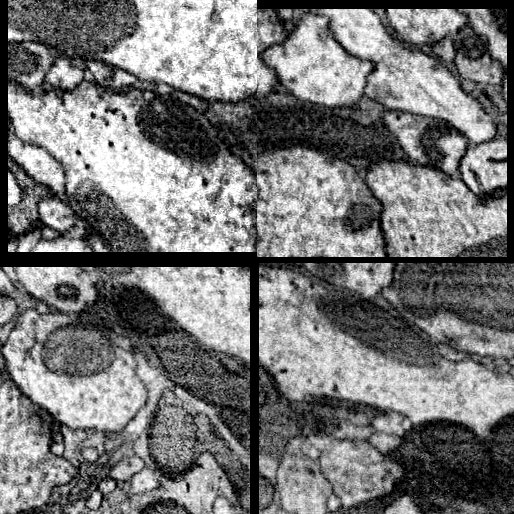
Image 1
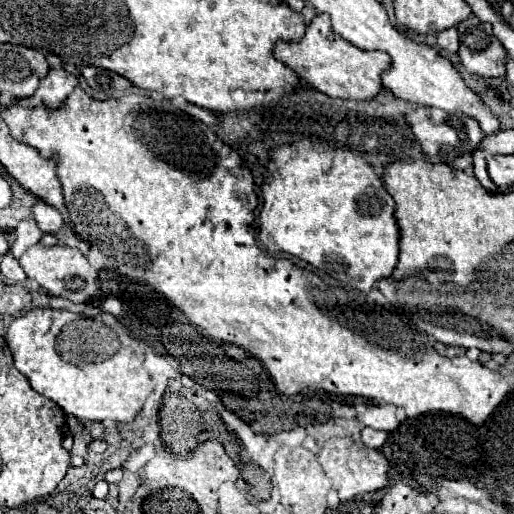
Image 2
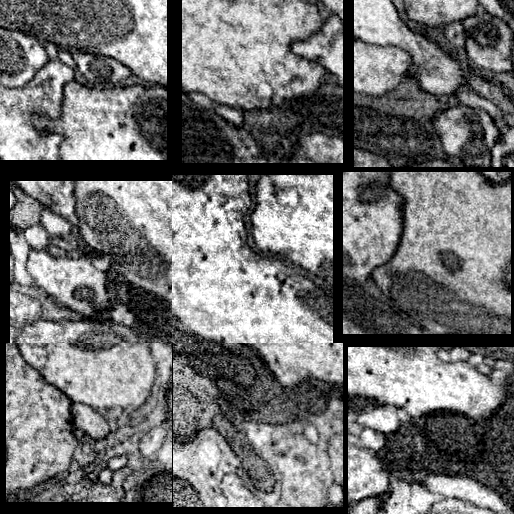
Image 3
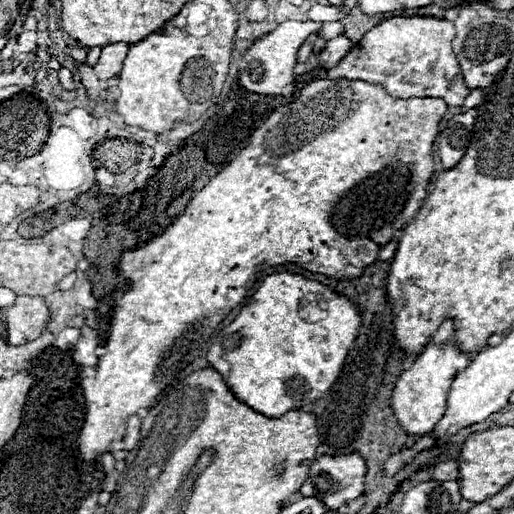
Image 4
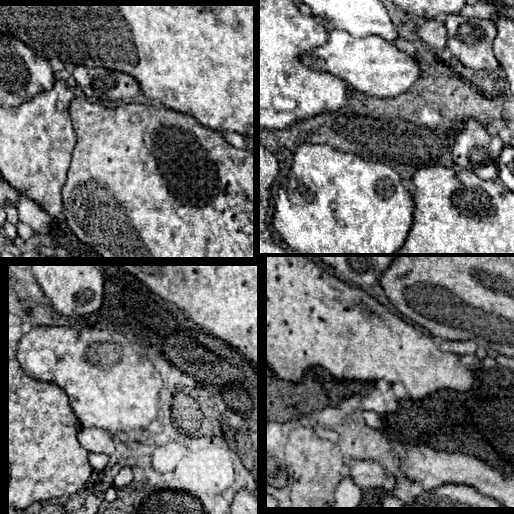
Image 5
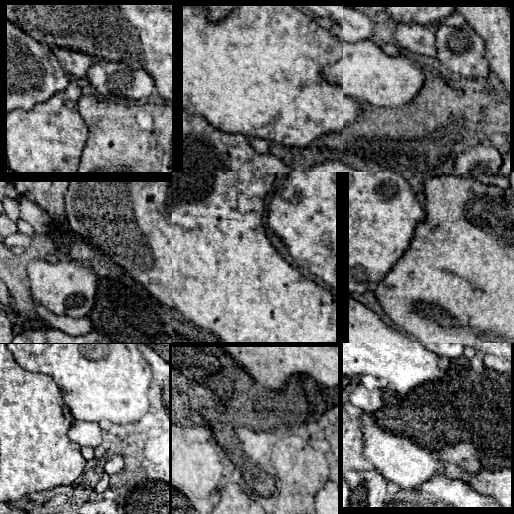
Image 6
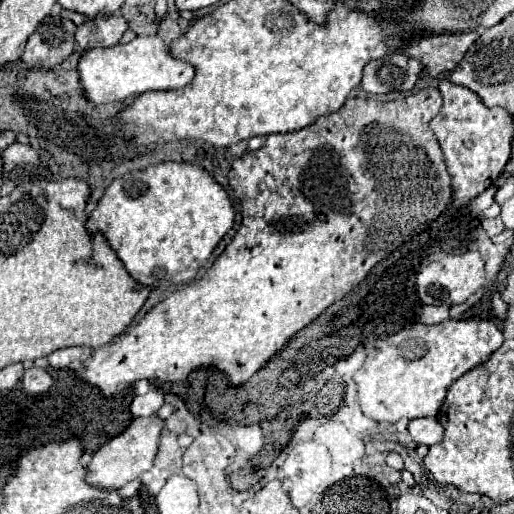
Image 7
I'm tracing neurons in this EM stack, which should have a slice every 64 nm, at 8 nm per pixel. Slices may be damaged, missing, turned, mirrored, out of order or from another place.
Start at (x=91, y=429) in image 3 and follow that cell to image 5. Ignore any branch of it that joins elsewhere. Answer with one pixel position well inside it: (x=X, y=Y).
(x=95, y=441)

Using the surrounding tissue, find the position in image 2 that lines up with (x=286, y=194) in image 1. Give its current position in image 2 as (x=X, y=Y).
(x=294, y=186)

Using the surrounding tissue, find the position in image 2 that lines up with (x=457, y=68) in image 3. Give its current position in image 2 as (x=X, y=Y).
(x=446, y=73)

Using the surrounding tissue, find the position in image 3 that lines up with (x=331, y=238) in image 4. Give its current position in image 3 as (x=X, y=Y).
(x=216, y=190)

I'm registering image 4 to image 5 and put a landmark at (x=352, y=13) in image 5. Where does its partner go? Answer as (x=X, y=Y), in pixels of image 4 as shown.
(x=478, y=387)

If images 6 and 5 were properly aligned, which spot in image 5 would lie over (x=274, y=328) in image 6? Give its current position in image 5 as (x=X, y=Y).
(x=290, y=322)

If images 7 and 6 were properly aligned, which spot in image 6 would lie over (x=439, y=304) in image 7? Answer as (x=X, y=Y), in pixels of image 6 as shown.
(x=74, y=314)

